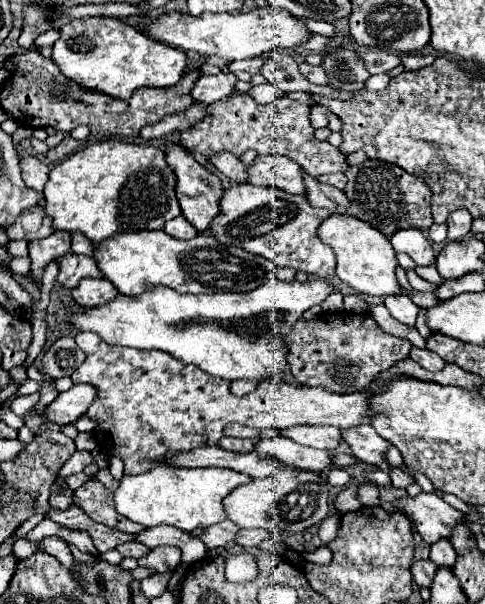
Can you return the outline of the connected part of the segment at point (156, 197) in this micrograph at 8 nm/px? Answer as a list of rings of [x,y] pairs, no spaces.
[[[102,140],[50,170],[44,186],[46,214],[52,218],[54,230],[82,232],[94,244],[122,232],[162,230],[166,220],[180,214],[174,184],[174,174],[164,162],[162,150]]]

